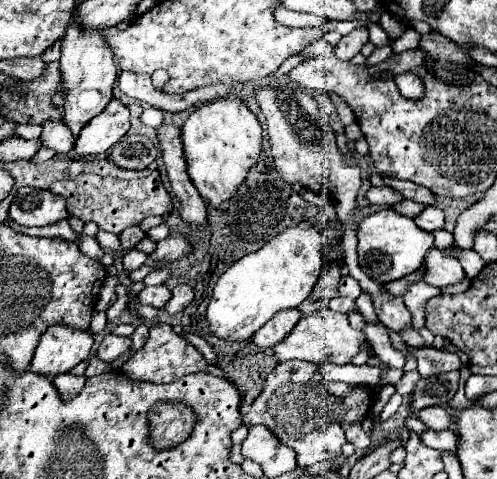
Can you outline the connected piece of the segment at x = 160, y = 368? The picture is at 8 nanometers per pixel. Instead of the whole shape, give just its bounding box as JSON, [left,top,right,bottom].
[122,324,206,384]

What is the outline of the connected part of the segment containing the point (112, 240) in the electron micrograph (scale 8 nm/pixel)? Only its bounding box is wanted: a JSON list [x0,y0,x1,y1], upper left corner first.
[96,229,125,259]

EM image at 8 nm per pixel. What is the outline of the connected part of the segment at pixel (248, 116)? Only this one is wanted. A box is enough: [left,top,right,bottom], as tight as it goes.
[182,98,262,208]

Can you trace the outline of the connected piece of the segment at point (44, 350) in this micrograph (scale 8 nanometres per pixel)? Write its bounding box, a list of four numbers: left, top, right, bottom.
[30,324,94,376]

